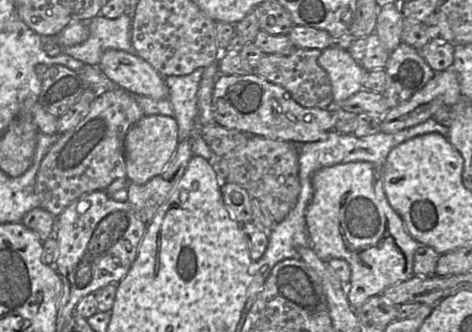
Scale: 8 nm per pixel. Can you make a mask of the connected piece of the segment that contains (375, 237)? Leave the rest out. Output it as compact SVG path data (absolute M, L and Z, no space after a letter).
M355 161L324 167L312 176L313 197L306 210L306 222L310 243L323 260L333 258L346 260L351 268L348 300L354 310L371 297L395 284L414 276L414 255L420 245L407 231L401 216L390 205L385 191L383 166L370 161Z

